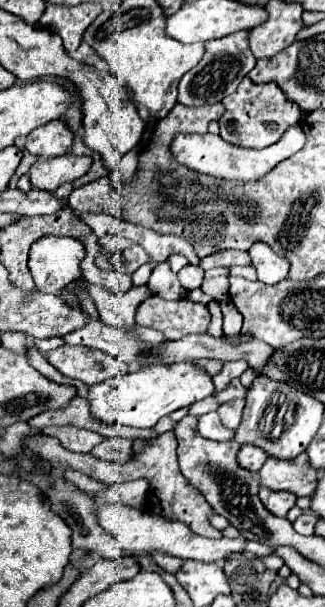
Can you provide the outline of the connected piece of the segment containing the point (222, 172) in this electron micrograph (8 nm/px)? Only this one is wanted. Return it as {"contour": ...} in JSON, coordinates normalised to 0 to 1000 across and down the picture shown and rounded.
{"contour":[[[898,209],[868,222],[868,229],[855,236],[843,236],[818,245],[726,242],[726,239],[708,239],[689,229],[677,229],[677,222],[646,222],[646,219],[634,219],[634,222],[548,222],[529,236],[529,252],[554,272],[566,272],[603,285],[628,285],[628,288],[677,292],[677,295],[702,295],[702,298],[794,298],[818,285],[831,285],[862,265],[905,255],[929,242],[935,242],[929,213]]]}

